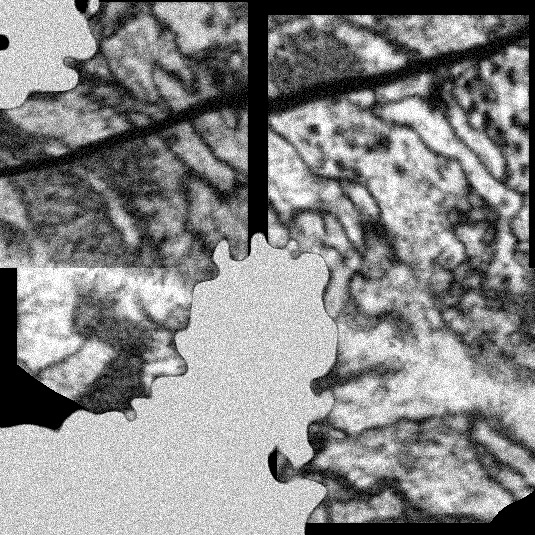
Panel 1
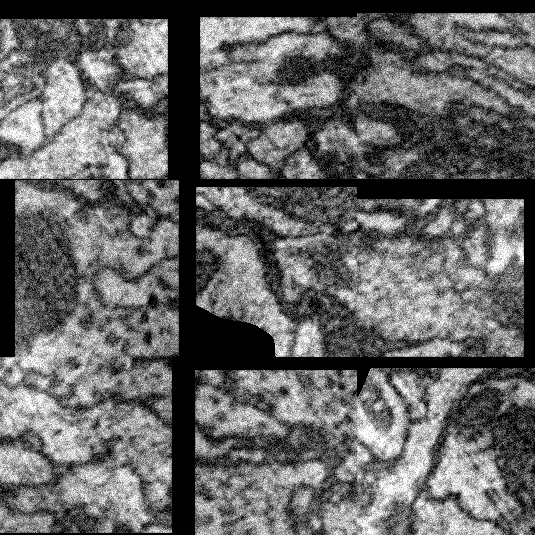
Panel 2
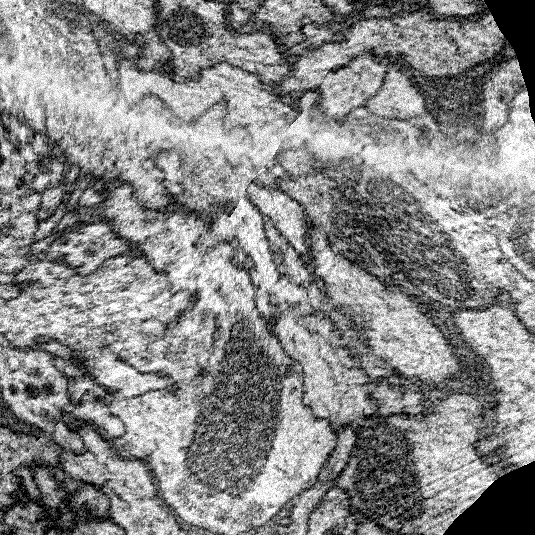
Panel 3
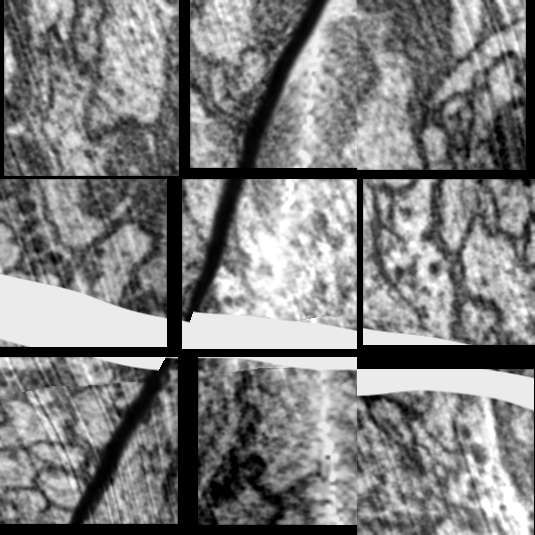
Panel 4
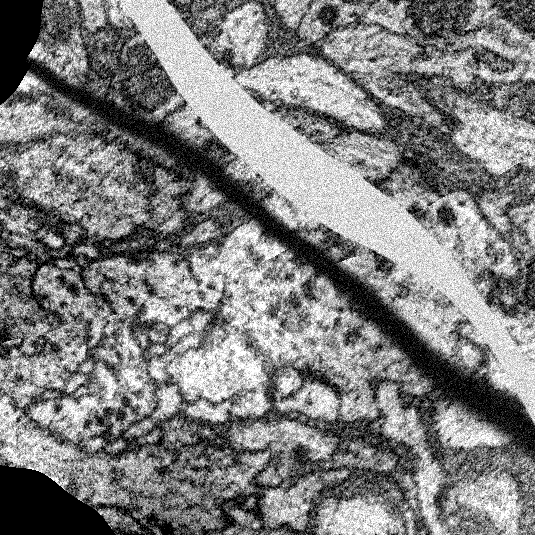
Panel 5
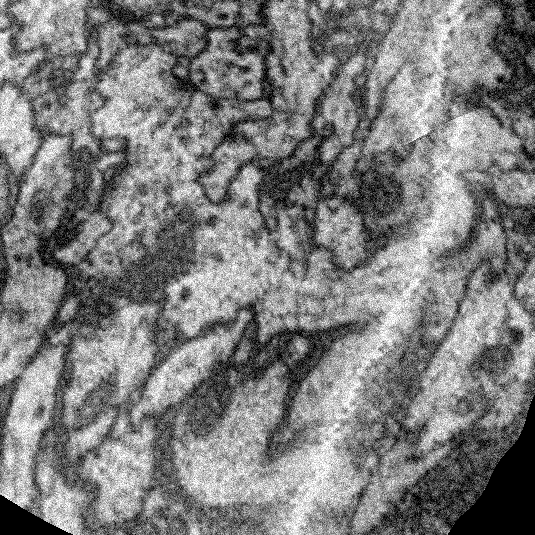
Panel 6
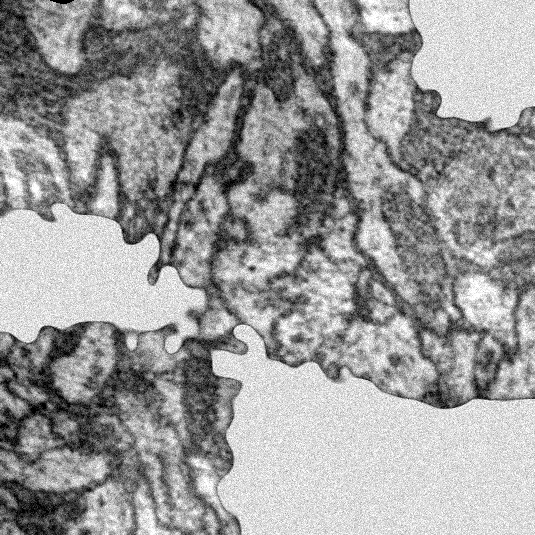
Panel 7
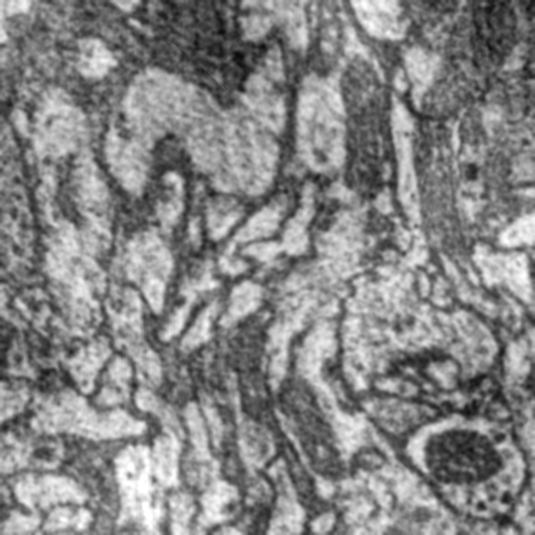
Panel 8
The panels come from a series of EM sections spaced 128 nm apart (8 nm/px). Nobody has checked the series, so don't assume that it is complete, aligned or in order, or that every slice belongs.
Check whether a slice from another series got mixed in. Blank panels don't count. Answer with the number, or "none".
none

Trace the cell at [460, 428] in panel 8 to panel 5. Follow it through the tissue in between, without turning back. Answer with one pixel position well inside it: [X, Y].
[120, 393]

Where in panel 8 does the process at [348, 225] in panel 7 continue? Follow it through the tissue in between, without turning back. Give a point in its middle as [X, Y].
[384, 202]

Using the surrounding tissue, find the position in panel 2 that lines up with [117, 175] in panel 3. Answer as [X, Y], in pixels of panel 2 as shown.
[412, 276]

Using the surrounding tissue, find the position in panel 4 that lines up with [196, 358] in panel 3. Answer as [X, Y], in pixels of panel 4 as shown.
[320, 185]

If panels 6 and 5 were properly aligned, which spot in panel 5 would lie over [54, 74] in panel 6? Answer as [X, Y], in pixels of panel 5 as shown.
[217, 472]

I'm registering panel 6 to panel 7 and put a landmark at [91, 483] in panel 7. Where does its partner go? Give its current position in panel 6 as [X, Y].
[492, 120]

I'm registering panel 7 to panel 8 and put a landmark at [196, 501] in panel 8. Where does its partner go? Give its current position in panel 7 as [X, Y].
[136, 534]

